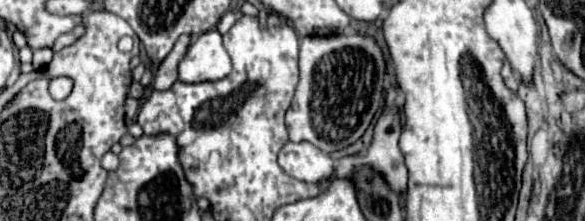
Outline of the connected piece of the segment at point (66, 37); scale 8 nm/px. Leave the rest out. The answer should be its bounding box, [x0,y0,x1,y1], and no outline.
[52,25,85,53]

